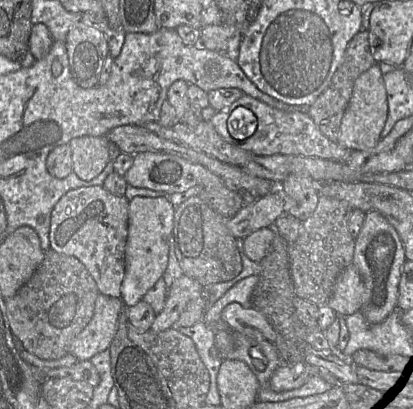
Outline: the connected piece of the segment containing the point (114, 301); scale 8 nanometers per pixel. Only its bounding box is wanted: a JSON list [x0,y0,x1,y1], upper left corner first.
[68,294,126,360]

